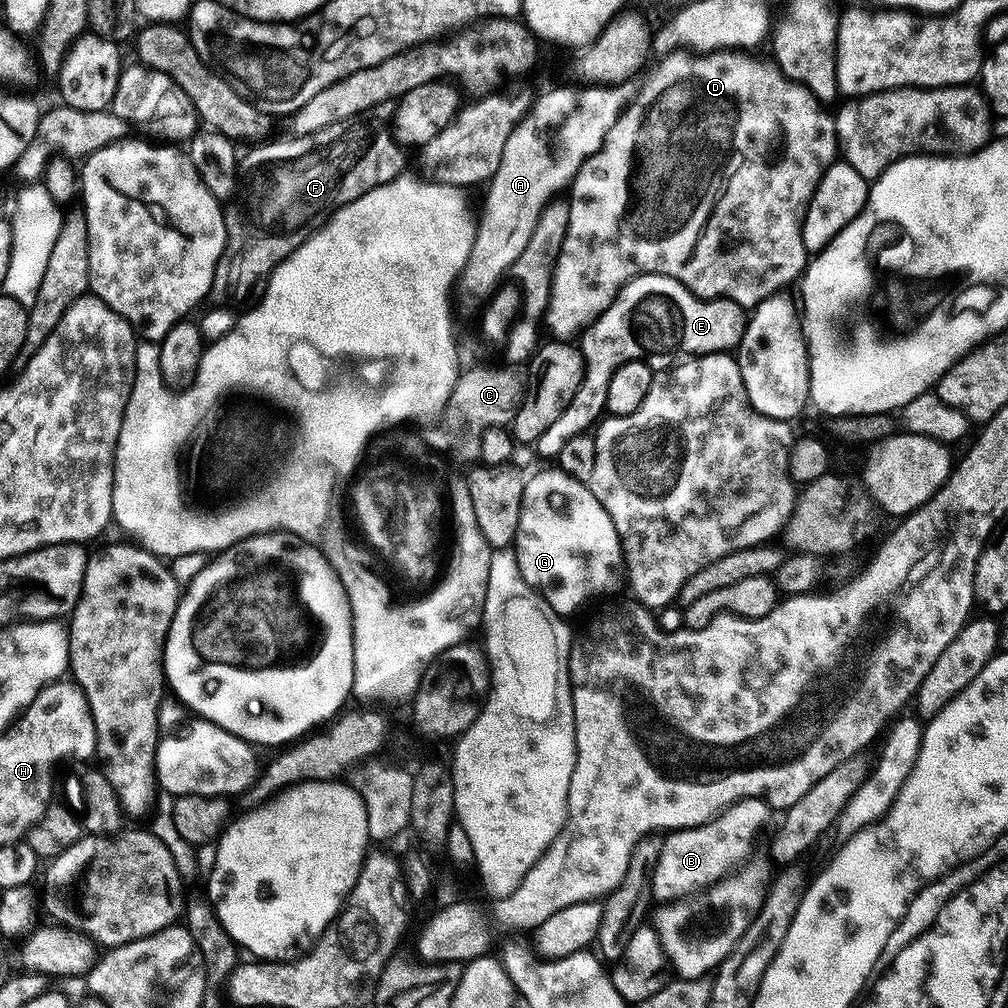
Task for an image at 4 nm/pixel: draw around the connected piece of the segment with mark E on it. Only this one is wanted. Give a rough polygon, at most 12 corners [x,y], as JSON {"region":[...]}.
{"region":[[629,280],[579,337],[584,377],[534,451],[559,457],[605,415],[631,360],[731,353],[745,309],[682,282]]}

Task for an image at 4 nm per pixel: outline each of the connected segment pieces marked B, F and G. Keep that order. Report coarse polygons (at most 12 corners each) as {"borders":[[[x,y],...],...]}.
{"borders":[[[751,796],[669,831],[657,901],[694,894],[753,853],[768,803]],[[393,101],[252,146],[224,208],[244,300],[405,171]],[[527,477],[514,551],[555,612],[622,584],[585,481]]]}

